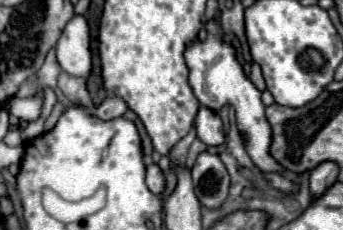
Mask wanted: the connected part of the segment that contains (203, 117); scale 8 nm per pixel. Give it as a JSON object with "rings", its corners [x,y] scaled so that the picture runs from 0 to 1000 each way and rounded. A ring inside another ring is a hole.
{"rings":[[[583,465],[577,500],[571,500],[571,578],[577,604],[601,630],[647,630],[653,622],[653,570],[647,570],[647,517],[636,509],[630,483],[606,474],[606,465]]]}

